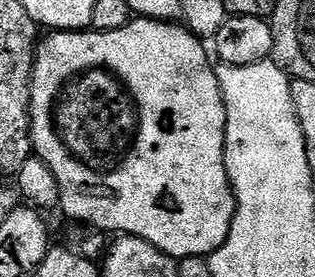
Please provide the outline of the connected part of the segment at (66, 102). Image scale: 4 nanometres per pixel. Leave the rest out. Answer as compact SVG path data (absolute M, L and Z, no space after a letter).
M133 18L122 29L113 31L53 30L45 34L36 45L36 60L32 63L32 92L28 117L32 133L32 150L35 158L46 161L60 190L60 206L72 219L101 233L127 233L137 235L154 245L162 253L177 261L186 257L205 257L213 255L226 241L230 225L236 212L236 198L230 185L230 177L224 164L224 142L226 141L226 105L222 89L218 85L216 67L203 42L197 39L187 27L176 21L162 19Z

